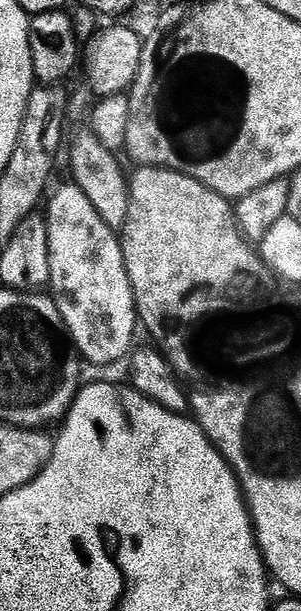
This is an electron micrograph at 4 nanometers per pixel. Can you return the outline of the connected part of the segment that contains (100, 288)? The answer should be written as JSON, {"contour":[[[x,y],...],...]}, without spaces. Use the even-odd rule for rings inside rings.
{"contour":[[[73,183],[62,185],[49,198],[44,209],[46,226],[48,227],[48,251],[50,252],[49,292],[62,316],[62,324],[72,342],[73,348],[83,358],[87,357],[94,365],[114,365],[122,356],[125,358],[135,344],[134,332],[139,332],[140,322],[138,309],[134,305],[132,283],[128,279],[128,271],[124,267],[124,251],[119,234],[108,228],[104,219],[96,215],[96,207],[92,207],[88,195],[80,191]]]}

